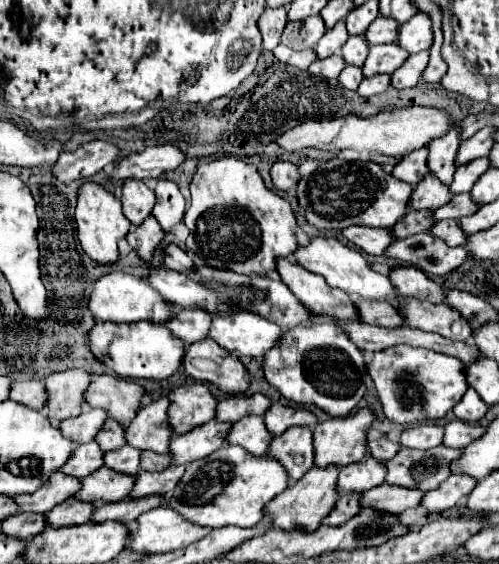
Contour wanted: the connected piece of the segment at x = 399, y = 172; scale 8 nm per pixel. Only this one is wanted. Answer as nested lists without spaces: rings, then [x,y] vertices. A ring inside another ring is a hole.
[[[421,147],[421,149],[415,149],[411,153],[407,153],[405,157],[401,157],[401,161],[393,167],[391,175],[399,181],[405,181],[409,185],[417,185],[427,173],[429,169],[425,169],[425,159],[427,159],[429,151],[427,147]]]

